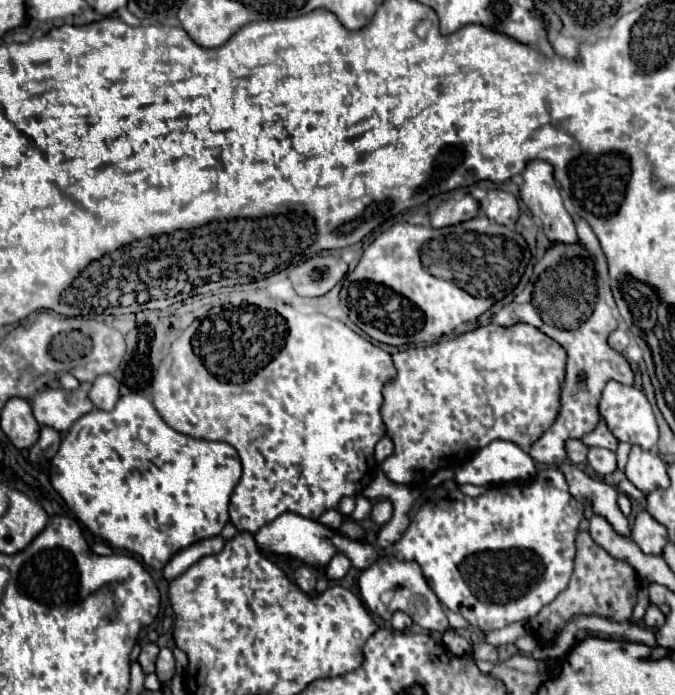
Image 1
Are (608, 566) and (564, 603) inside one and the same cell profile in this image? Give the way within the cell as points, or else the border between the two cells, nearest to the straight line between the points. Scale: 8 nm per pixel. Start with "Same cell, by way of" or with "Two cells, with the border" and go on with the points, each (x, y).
Same cell, by way of (608, 572), (598, 572), (577, 596)

